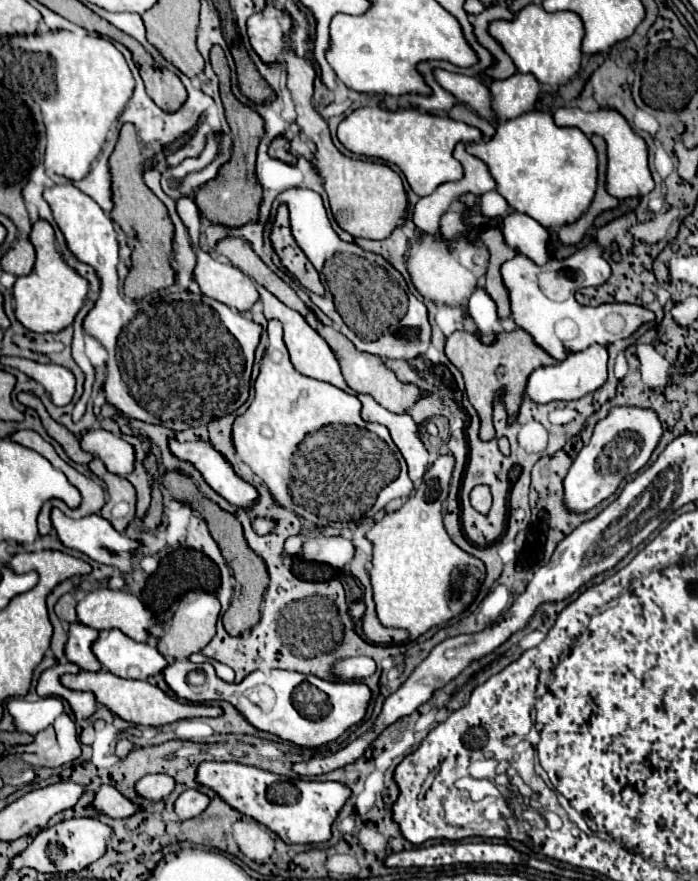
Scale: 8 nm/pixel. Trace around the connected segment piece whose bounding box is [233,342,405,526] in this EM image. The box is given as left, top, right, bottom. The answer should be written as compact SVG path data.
M269 342L269 350L261 360L261 372L255 380L255 398L247 412L237 416L233 422L233 444L237 456L249 464L251 470L267 484L281 506L297 512L305 520L315 518L315 524L319 526L343 526L343 522L359 522L375 504L377 494L387 484L395 482L405 466L403 456L393 444L389 432L377 424L365 422L359 410L361 402L357 396L351 396L327 382L299 374L289 360L285 344L283 350L279 350L271 348Z

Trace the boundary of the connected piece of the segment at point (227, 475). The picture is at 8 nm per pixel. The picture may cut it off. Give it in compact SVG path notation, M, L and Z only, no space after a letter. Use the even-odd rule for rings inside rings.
M175 438L169 441L169 448L177 458L193 464L203 480L229 504L237 508L255 506L259 492L239 478L227 458L217 452L209 442L179 442Z

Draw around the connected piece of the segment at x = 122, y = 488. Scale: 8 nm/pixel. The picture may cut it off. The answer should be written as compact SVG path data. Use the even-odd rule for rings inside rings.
M93 458L93 460L89 462L89 468L91 468L93 474L97 474L97 476L107 484L109 502L103 506L101 516L107 518L117 530L125 530L127 524L129 524L129 522L133 520L133 516L135 516L135 488L133 488L133 484L131 484L127 478L123 478L123 476L111 474L99 458ZM119 502L127 502L127 504L129 504L129 514L127 514L127 516L115 516L115 514L113 514L113 508L115 508Z

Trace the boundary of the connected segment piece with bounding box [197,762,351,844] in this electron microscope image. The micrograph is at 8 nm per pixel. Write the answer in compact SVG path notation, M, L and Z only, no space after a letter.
M203 762L197 770L197 782L213 788L231 808L265 824L287 844L327 842L337 814L351 796L351 788L341 782L295 780L293 784L287 776L237 762Z

